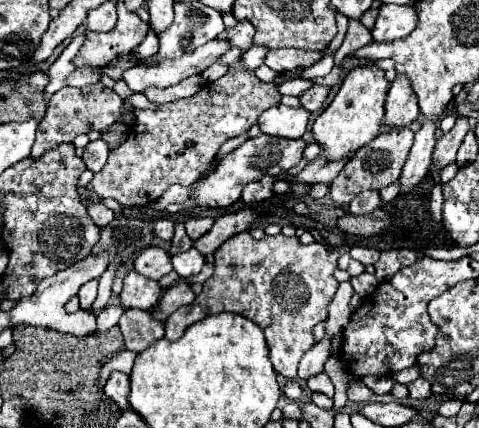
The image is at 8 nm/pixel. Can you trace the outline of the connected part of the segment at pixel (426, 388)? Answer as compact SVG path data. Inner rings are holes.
M417 378L415 382L411 382L409 386L409 396L411 398L427 398L431 396L431 384L425 380L425 378Z

